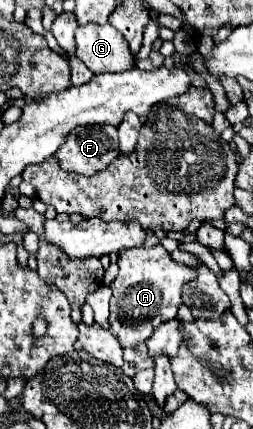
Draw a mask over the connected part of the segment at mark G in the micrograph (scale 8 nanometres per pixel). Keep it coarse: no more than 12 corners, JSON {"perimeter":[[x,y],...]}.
{"perimeter":[[110,23],[80,25],[76,55],[92,73],[134,67]]}

